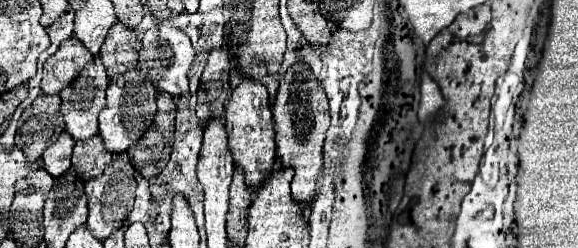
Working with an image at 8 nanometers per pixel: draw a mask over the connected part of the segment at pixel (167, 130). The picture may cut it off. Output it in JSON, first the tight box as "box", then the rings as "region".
{"box":[127,92,175,178],"region":[[[157,92],[157,114],[151,128],[137,144],[133,144],[127,150],[131,156],[131,164],[145,178],[153,178],[165,168],[173,146],[173,124],[175,124],[173,96],[167,96],[167,92]]]}

